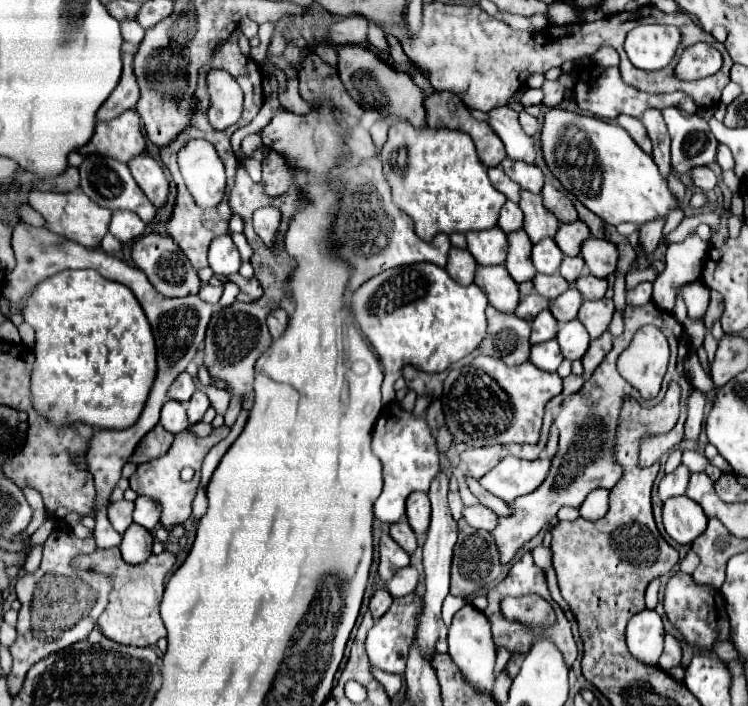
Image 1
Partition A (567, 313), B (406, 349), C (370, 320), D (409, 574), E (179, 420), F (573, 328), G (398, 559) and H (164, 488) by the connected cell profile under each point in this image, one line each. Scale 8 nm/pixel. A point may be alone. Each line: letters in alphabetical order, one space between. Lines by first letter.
A
B C
D
E
F
G
H

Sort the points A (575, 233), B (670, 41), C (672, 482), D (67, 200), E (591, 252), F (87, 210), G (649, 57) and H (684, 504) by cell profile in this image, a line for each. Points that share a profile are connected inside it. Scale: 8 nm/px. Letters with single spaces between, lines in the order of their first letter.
A
B G
C
D F
E
H

